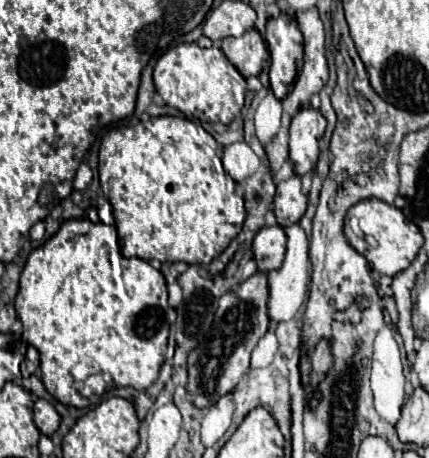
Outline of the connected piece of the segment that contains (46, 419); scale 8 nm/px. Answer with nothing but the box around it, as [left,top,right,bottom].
[34,400,60,436]

